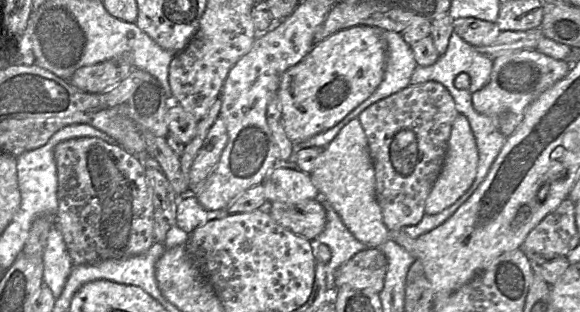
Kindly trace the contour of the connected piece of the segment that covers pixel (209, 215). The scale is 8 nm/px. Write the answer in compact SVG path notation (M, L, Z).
M188 193L179 198L176 224L184 232L191 234L196 228L205 225L208 220L228 215L227 210L207 211L199 204L194 194Z

